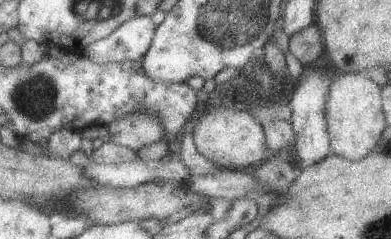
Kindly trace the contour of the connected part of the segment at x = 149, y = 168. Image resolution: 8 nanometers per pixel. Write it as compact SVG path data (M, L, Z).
M180 155L154 160L139 159L121 164L99 164L92 158L88 165L83 167L83 172L95 184L107 188L133 188L153 180L188 181L191 176L191 170Z

